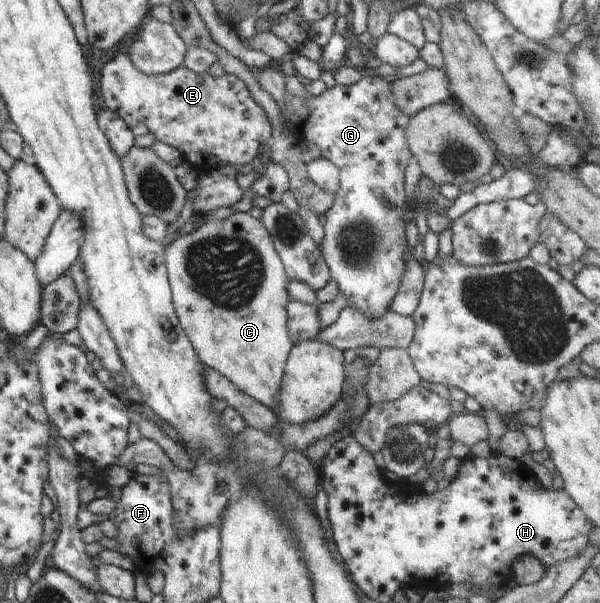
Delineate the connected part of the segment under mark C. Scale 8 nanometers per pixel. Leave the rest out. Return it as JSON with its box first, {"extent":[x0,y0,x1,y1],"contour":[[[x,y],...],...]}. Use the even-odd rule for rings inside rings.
{"extent":[165,212,292,413],"contour":[[[235,212],[231,216],[223,220],[213,219],[205,223],[197,230],[184,235],[183,237],[171,238],[165,245],[165,267],[168,273],[168,282],[172,293],[172,302],[180,321],[181,327],[185,335],[189,338],[197,357],[203,365],[219,372],[224,378],[227,378],[237,389],[255,399],[256,402],[262,403],[268,407],[273,413],[278,409],[278,396],[280,395],[280,385],[284,374],[284,367],[288,360],[292,341],[289,337],[288,330],[288,313],[286,305],[290,300],[287,293],[288,277],[285,273],[284,265],[280,260],[279,254],[275,251],[271,236],[266,230],[261,220],[251,216],[249,212]]]}

